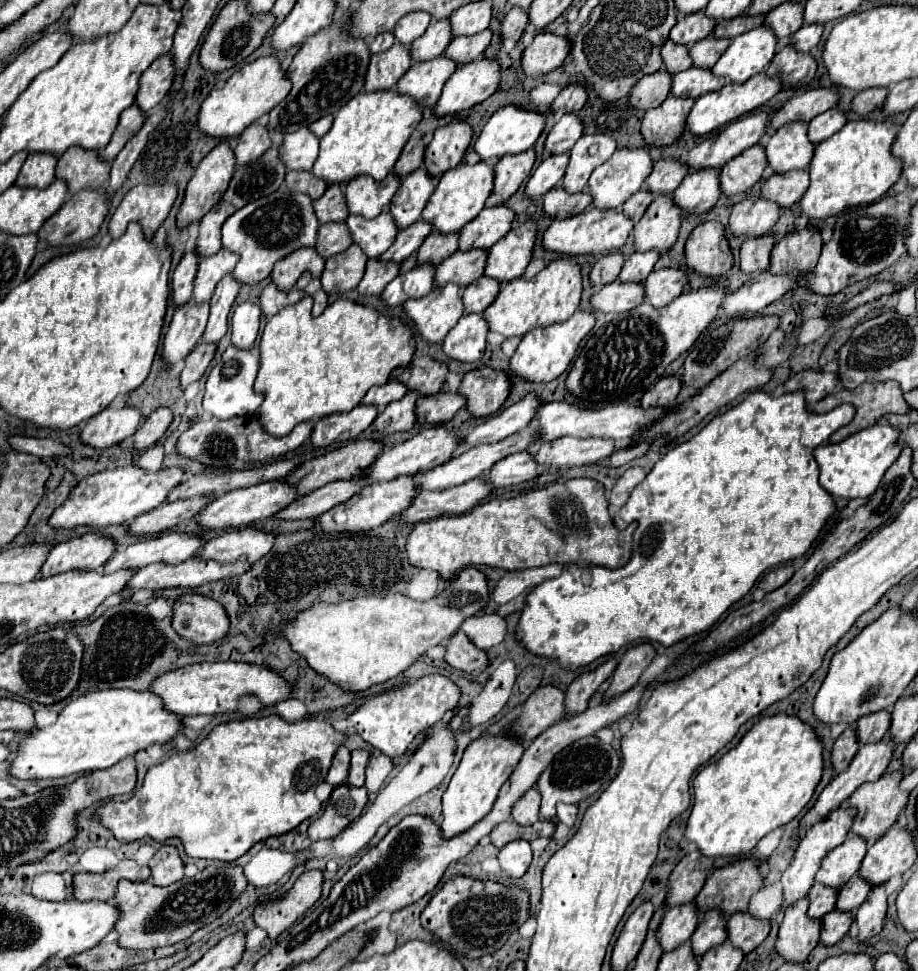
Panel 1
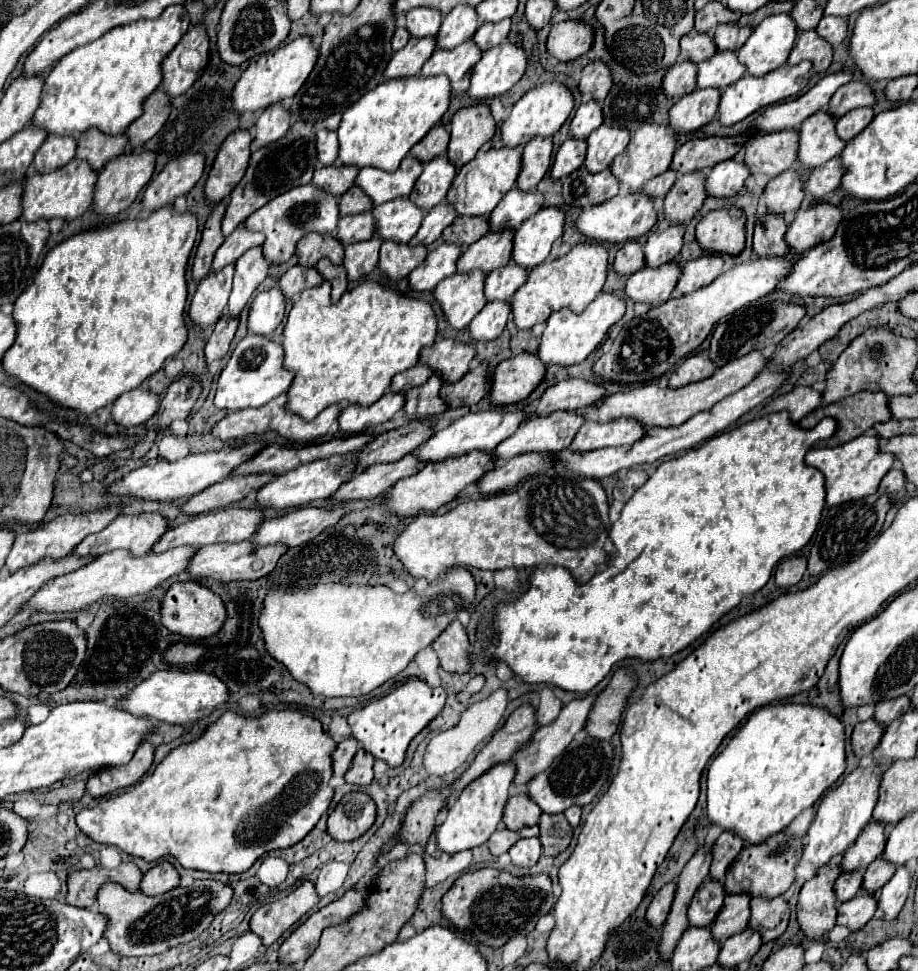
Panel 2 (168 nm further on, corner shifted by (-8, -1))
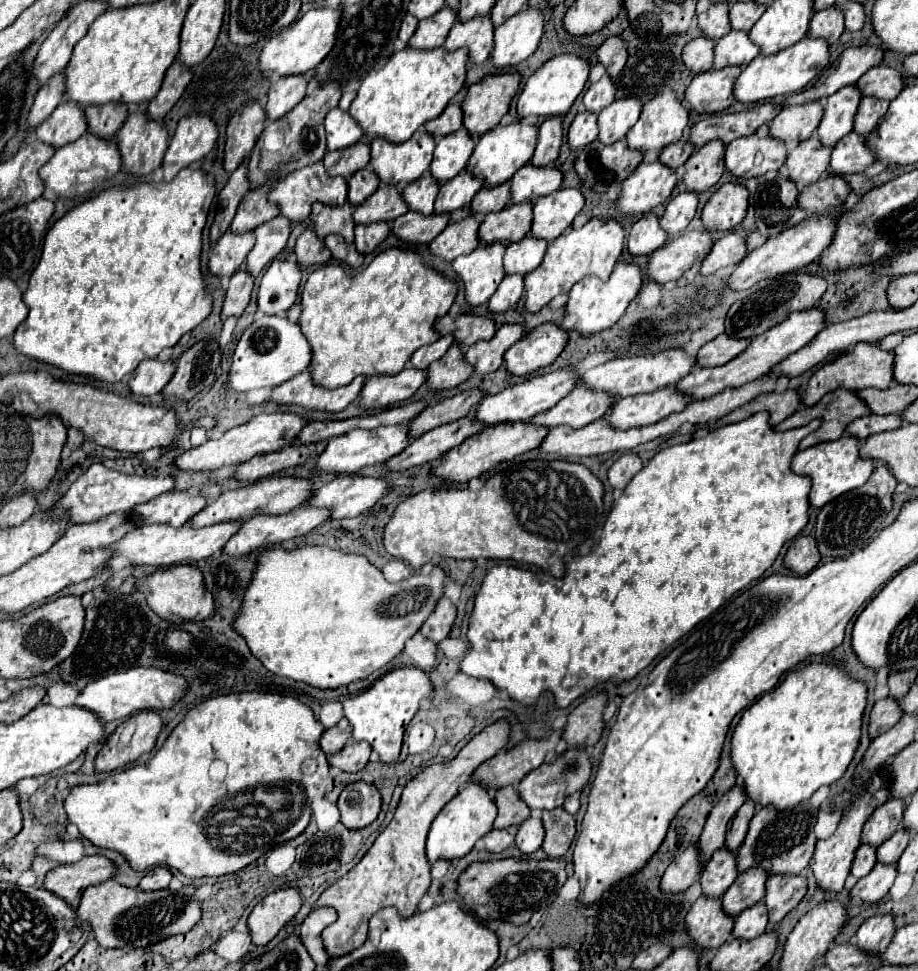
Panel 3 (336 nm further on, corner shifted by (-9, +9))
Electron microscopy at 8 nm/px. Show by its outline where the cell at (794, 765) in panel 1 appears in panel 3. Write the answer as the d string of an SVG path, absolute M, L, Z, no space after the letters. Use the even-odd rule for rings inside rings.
M807 663L803 665L799 671L793 671L785 677L785 681L765 693L761 699L757 699L753 705L749 705L745 711L743 711L743 717L739 721L739 725L735 727L735 733L733 733L733 741L731 741L731 747L733 747L733 753L731 753L731 759L733 759L733 767L737 769L737 775L739 779L743 779L743 787L745 787L745 793L751 801L757 803L757 807L767 807L767 805L773 805L777 809L791 809L795 807L797 803L801 801L807 801L821 785L831 785L835 783L849 767L853 755L855 755L855 749L859 745L859 739L861 739L861 723L863 723L863 713L865 713L865 707L867 707L867 685L859 679L853 679L849 677L843 669L835 667L835 665L825 665L825 663Z

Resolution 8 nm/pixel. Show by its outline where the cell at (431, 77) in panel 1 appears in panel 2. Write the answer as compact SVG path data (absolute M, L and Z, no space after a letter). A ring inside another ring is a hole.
M468 39L456 49L436 49L436 53L432 53L432 57L424 63L420 75L446 75L450 79L452 93L462 93L468 89L470 83L470 67L474 67L480 57L482 51L474 45L474 41Z

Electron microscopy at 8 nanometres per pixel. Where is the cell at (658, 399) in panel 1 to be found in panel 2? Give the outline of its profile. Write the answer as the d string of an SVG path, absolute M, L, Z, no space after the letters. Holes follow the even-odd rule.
M690 355L684 359L684 363L670 375L668 387L670 389L680 389L684 385L702 381L714 373L714 363L710 363L708 357L704 355Z

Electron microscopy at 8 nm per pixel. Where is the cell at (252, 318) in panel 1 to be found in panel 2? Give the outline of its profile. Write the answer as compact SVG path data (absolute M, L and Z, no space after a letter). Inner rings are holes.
M278 287L258 293L250 305L248 313L248 331L256 335L270 335L284 319L284 295Z

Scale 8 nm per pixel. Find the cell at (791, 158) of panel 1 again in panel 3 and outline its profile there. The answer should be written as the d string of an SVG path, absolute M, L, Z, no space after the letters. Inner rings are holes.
M847 85L827 97L825 115L817 127L819 141L827 147L833 147L839 139L853 131L855 113L861 103L861 89L857 85Z

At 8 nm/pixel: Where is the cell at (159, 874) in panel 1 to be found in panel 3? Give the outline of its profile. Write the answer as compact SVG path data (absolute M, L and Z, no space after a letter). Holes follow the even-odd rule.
M155 867L151 873L147 873L141 883L139 889L141 891L157 891L157 889L165 889L171 881L171 871L165 867Z

